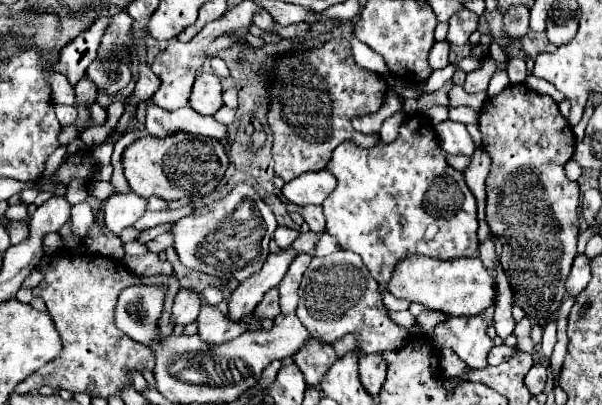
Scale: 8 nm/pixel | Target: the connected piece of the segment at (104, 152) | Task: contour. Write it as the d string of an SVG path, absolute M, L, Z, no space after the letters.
M111 132L105 144L101 144L96 148L91 148L87 154L91 156L96 164L106 165L110 164L111 156L114 149L114 144L110 141L114 132Z

